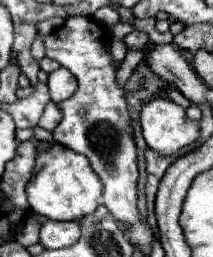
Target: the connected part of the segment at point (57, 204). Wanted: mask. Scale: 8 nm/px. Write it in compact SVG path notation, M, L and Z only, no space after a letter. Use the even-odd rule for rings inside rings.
M38 142L32 186L26 188L30 208L48 220L80 220L96 210L102 196L100 178L92 172L88 158L64 148L62 144Z

